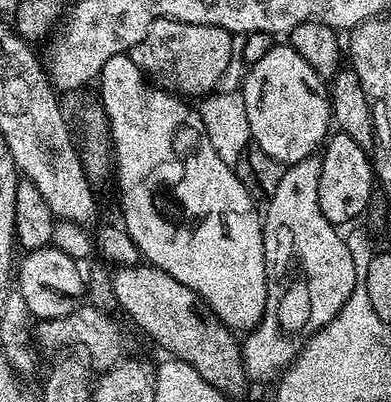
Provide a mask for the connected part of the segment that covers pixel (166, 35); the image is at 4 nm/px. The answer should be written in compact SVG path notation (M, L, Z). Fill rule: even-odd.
M151 20L148 34L144 34L136 47L129 49L128 54L136 62L136 66L142 69L143 73L159 76L159 81L167 80L169 87L175 93L183 92L186 96L205 97L222 80L222 75L230 68L230 59L236 56L236 46L234 50L235 37L226 29L218 27L216 24L189 24L183 20Z

